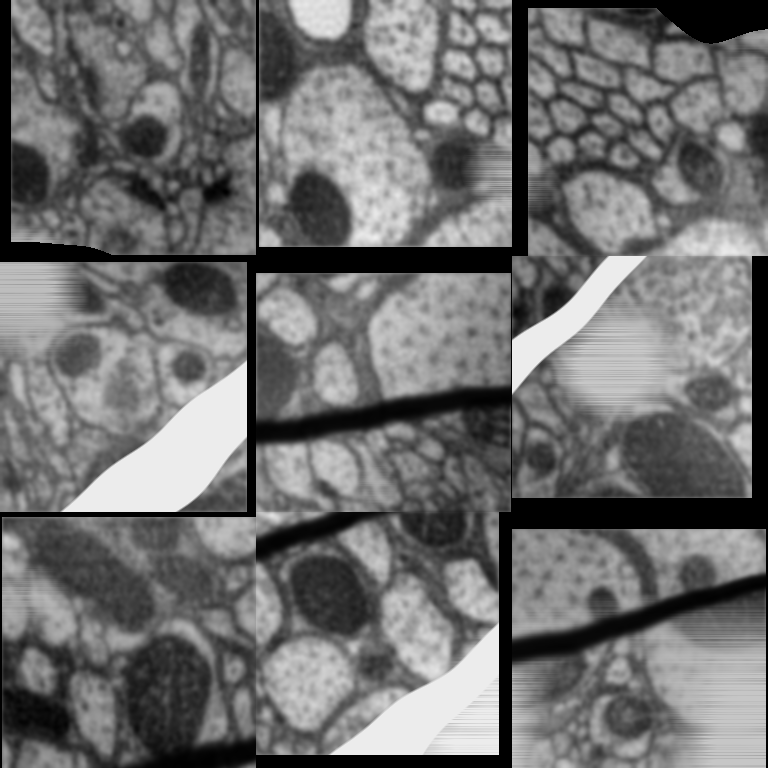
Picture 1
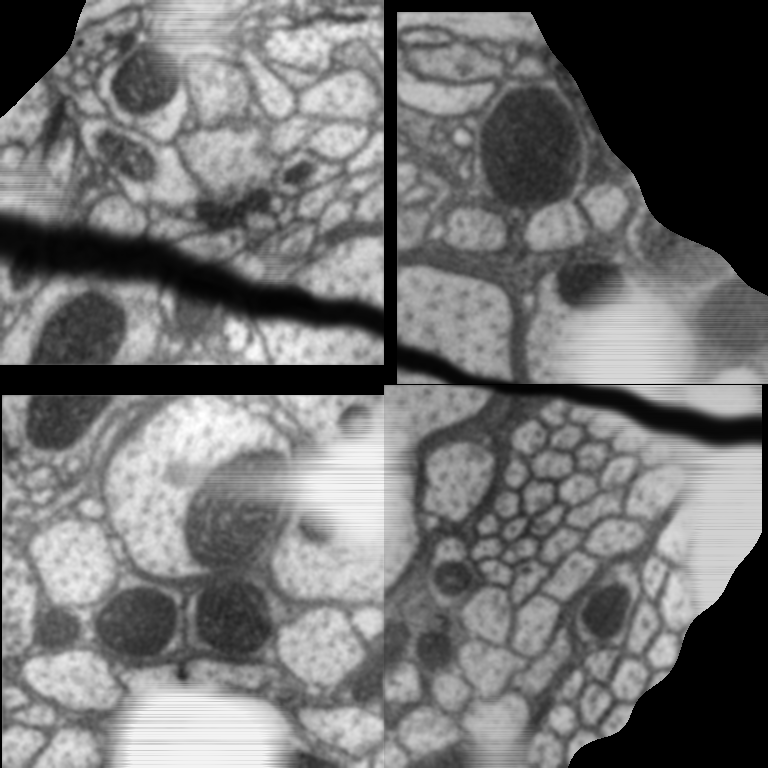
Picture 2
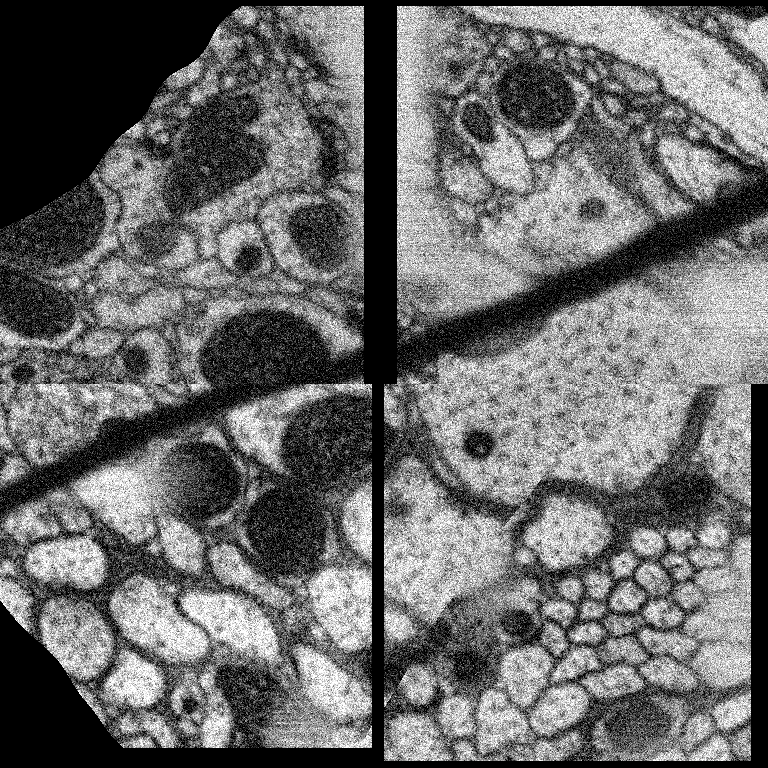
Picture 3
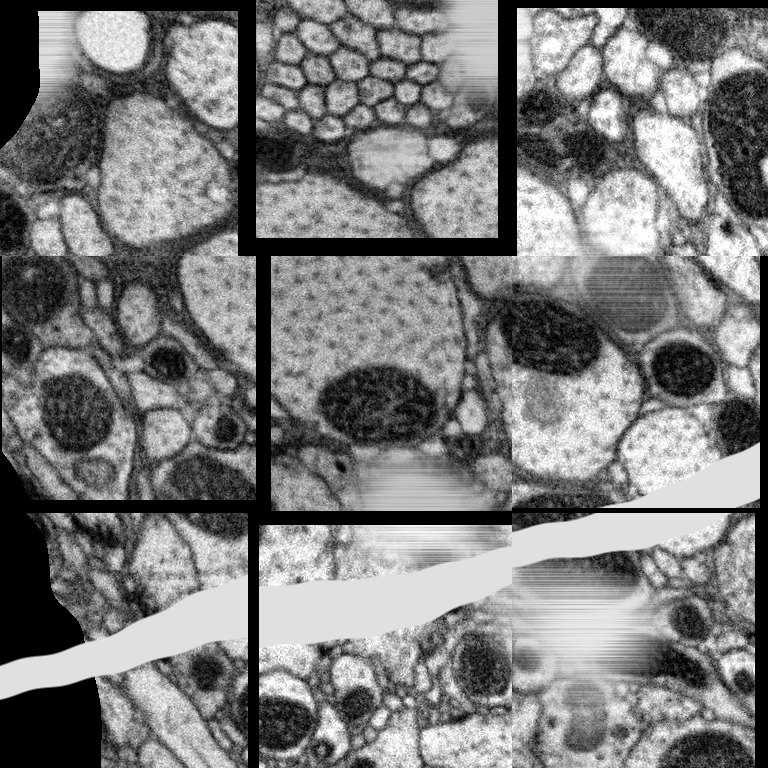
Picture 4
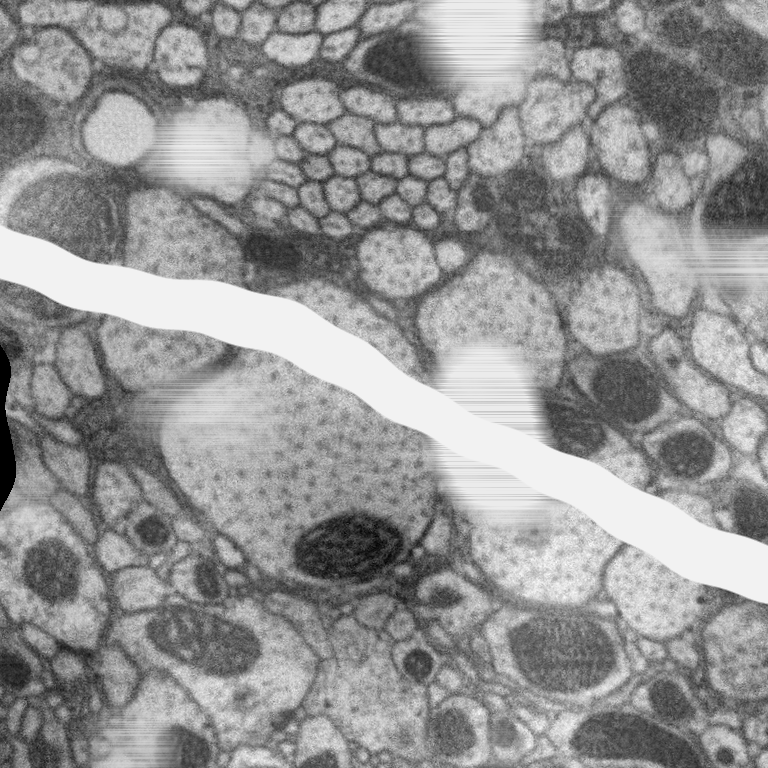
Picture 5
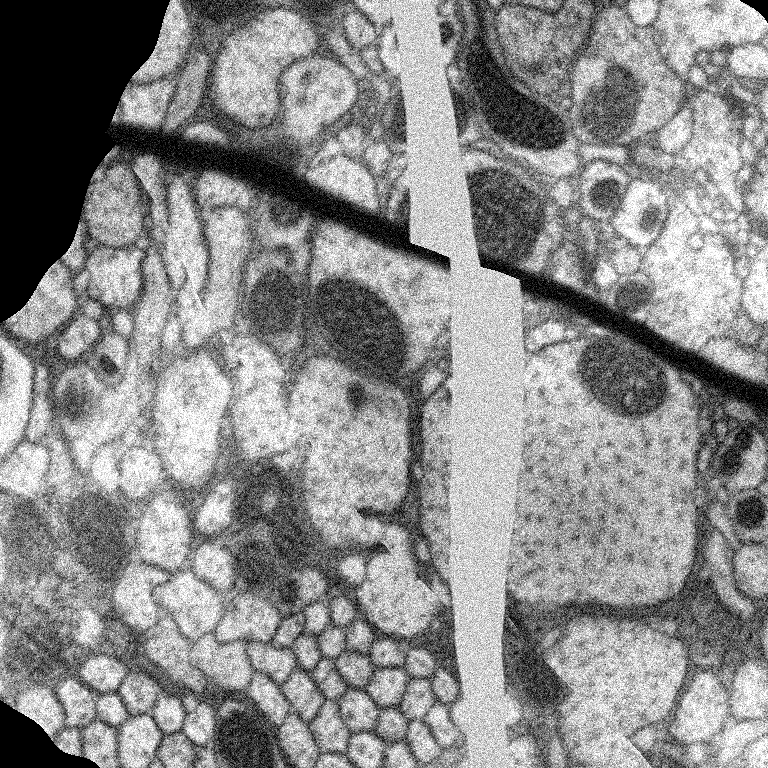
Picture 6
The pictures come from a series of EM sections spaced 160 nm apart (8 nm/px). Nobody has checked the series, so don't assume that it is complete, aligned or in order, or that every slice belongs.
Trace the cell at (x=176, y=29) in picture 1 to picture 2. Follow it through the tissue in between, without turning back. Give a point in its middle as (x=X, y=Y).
(x=149, y=172)

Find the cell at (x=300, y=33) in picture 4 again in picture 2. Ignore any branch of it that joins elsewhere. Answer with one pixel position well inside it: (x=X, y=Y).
(x=616, y=471)

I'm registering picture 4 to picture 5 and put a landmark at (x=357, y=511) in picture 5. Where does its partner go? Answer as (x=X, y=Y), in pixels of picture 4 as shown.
(x=387, y=370)

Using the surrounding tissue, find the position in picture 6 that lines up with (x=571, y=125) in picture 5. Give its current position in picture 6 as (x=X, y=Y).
(x=186, y=587)

